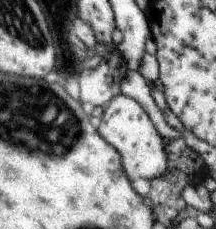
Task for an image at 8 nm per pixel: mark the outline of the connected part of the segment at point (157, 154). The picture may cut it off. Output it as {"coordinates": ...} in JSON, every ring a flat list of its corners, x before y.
{"coordinates":[[122,94,115,95,104,105,99,119,96,131,118,152,123,170,130,182,140,177,151,180,164,173,167,164,164,146,167,142,154,129,148,114,140,107,137,100]]}

